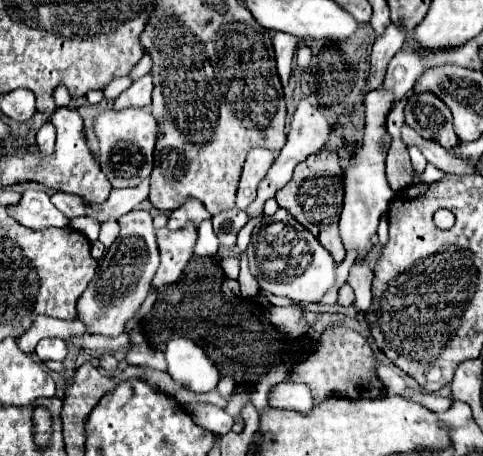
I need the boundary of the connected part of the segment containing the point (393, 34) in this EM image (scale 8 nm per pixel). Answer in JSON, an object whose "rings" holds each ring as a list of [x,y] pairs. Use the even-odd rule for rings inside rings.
{"rings":[[[390,23],[386,27],[386,31],[376,37],[372,57],[370,57],[372,67],[370,67],[370,77],[368,77],[368,83],[366,83],[366,91],[372,91],[372,89],[380,87],[388,61],[394,57],[396,51],[402,49],[404,41],[406,41],[406,31],[404,31],[402,23]]]}

